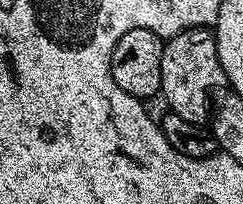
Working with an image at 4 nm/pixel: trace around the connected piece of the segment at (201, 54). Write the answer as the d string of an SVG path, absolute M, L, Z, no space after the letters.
M184 28L176 31L172 40L168 39L161 54L161 86L162 99L167 99L170 115L185 118L185 122L206 125L211 118L211 98L220 88L227 84L227 75L221 66L221 58L217 54L217 42L211 28Z

